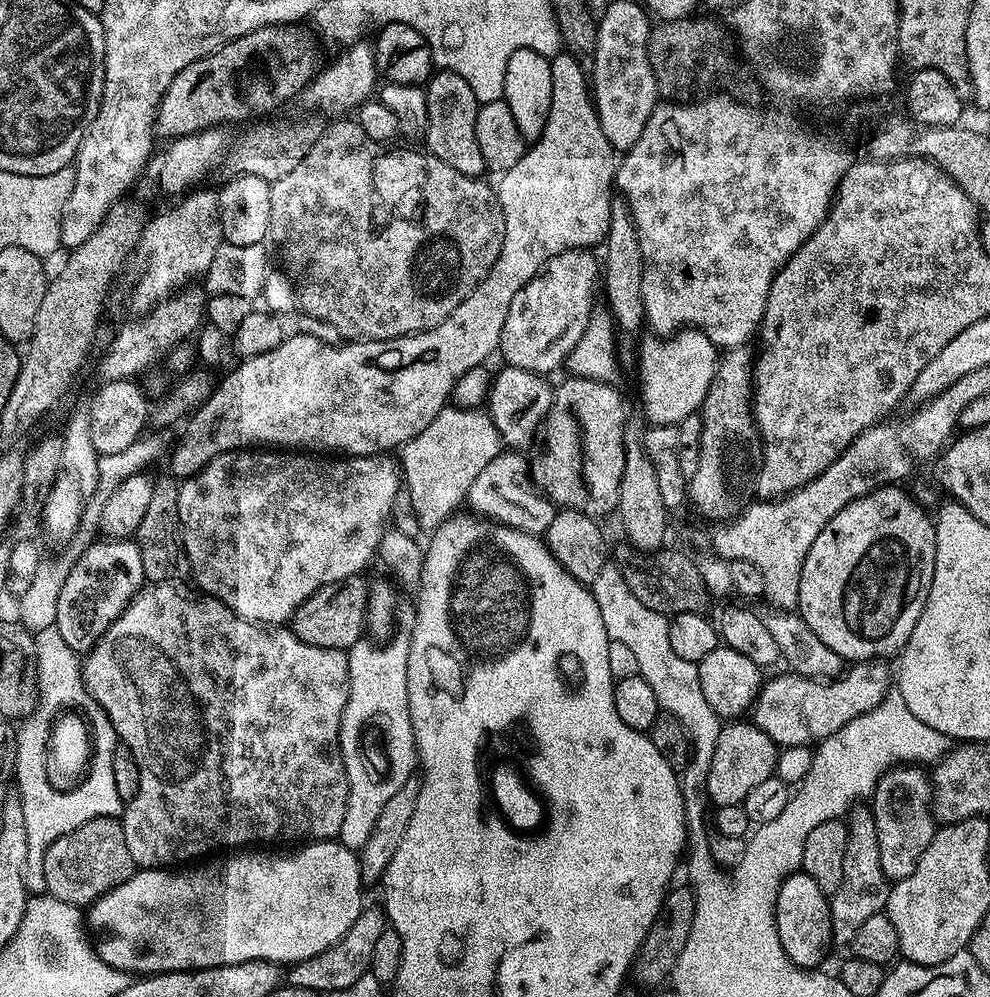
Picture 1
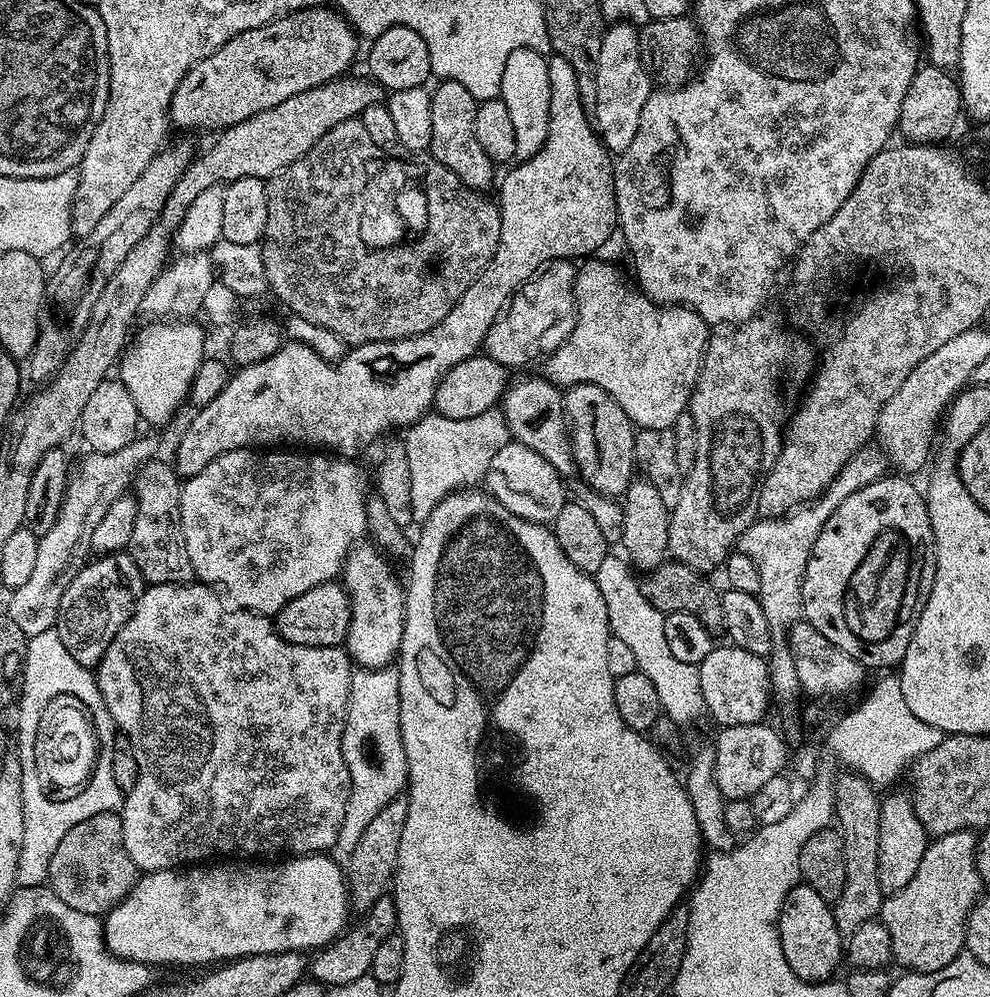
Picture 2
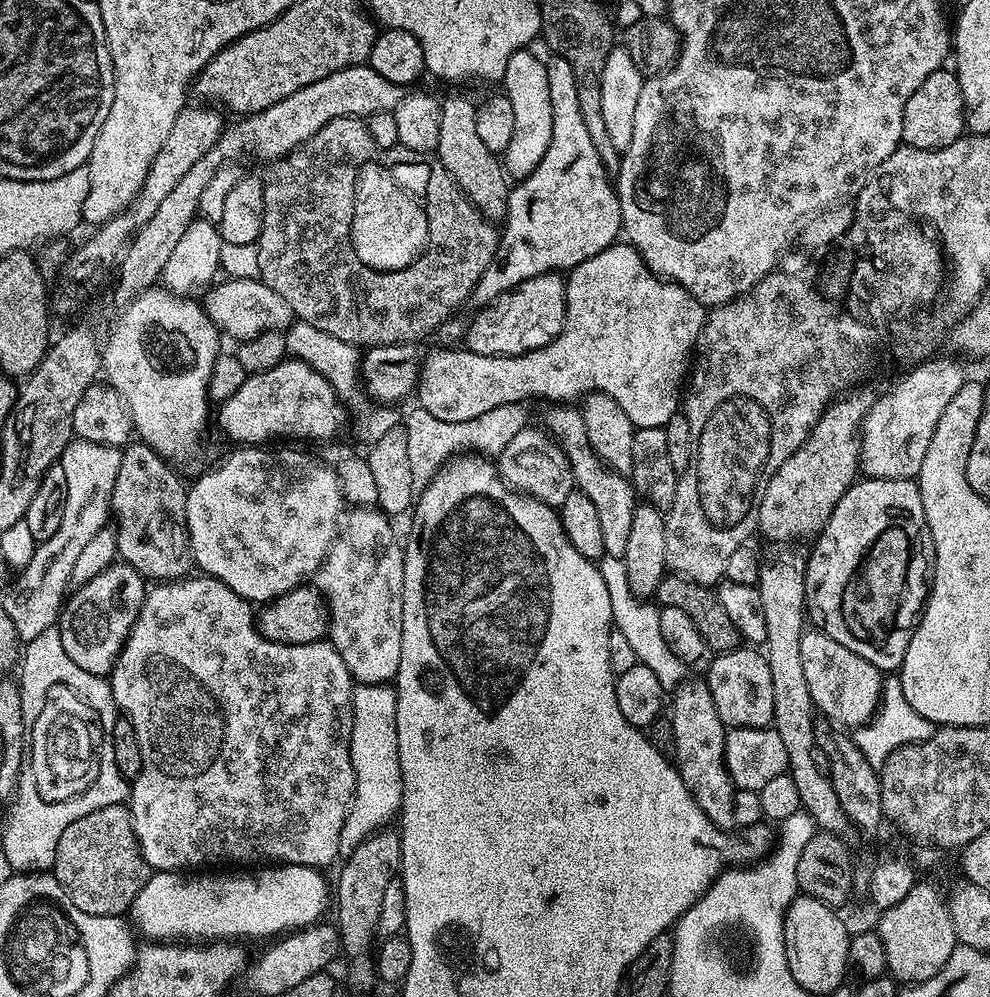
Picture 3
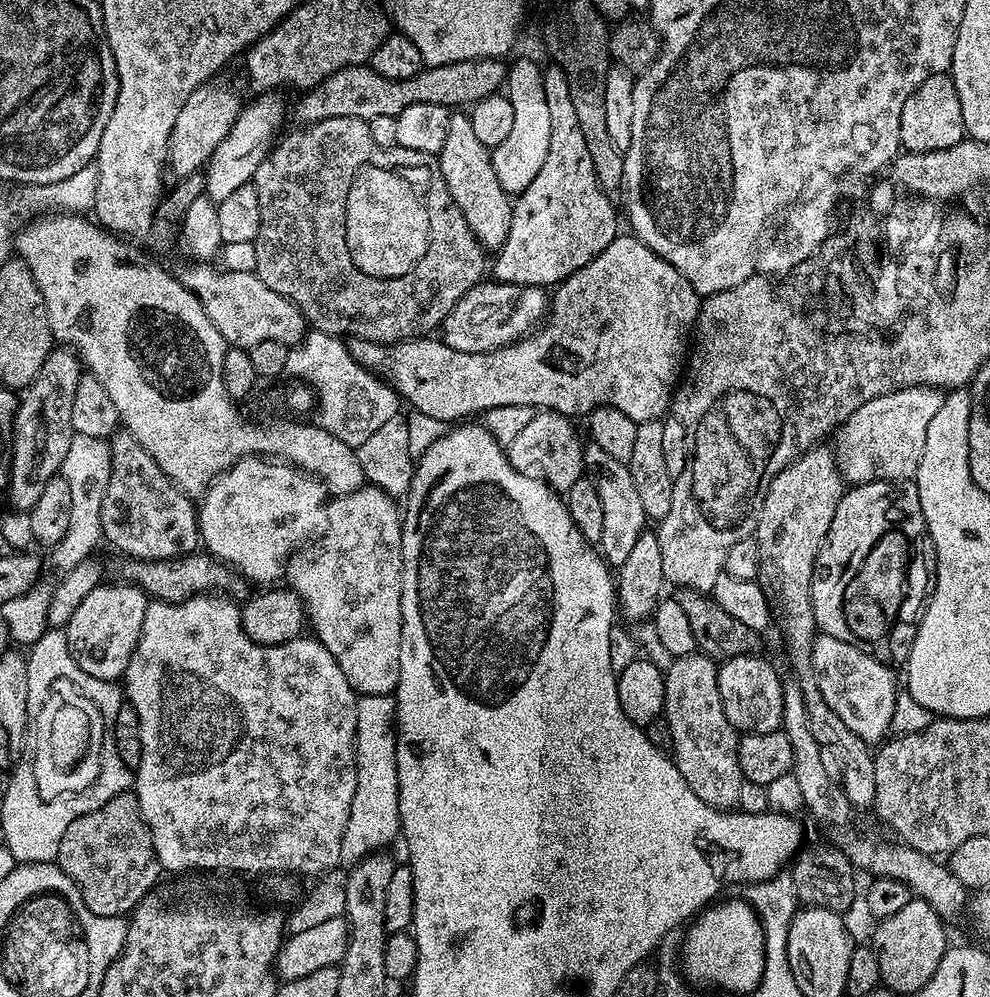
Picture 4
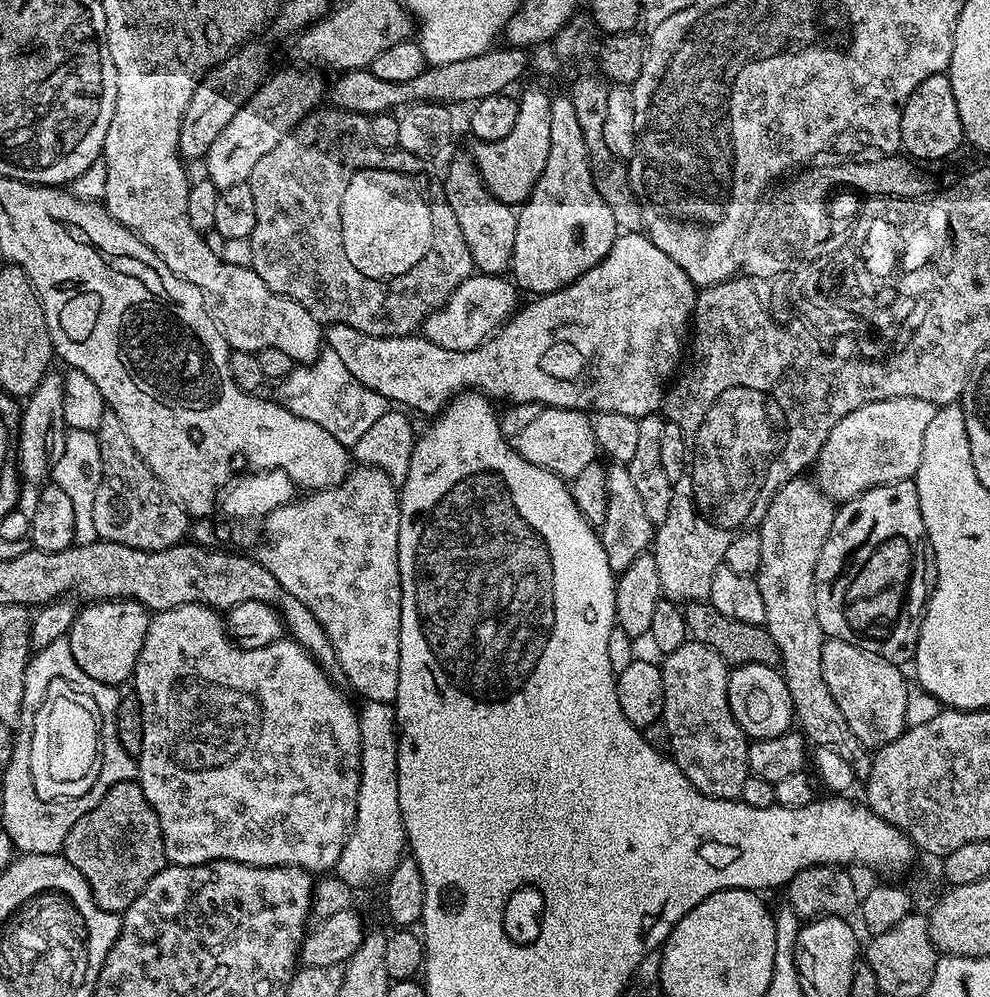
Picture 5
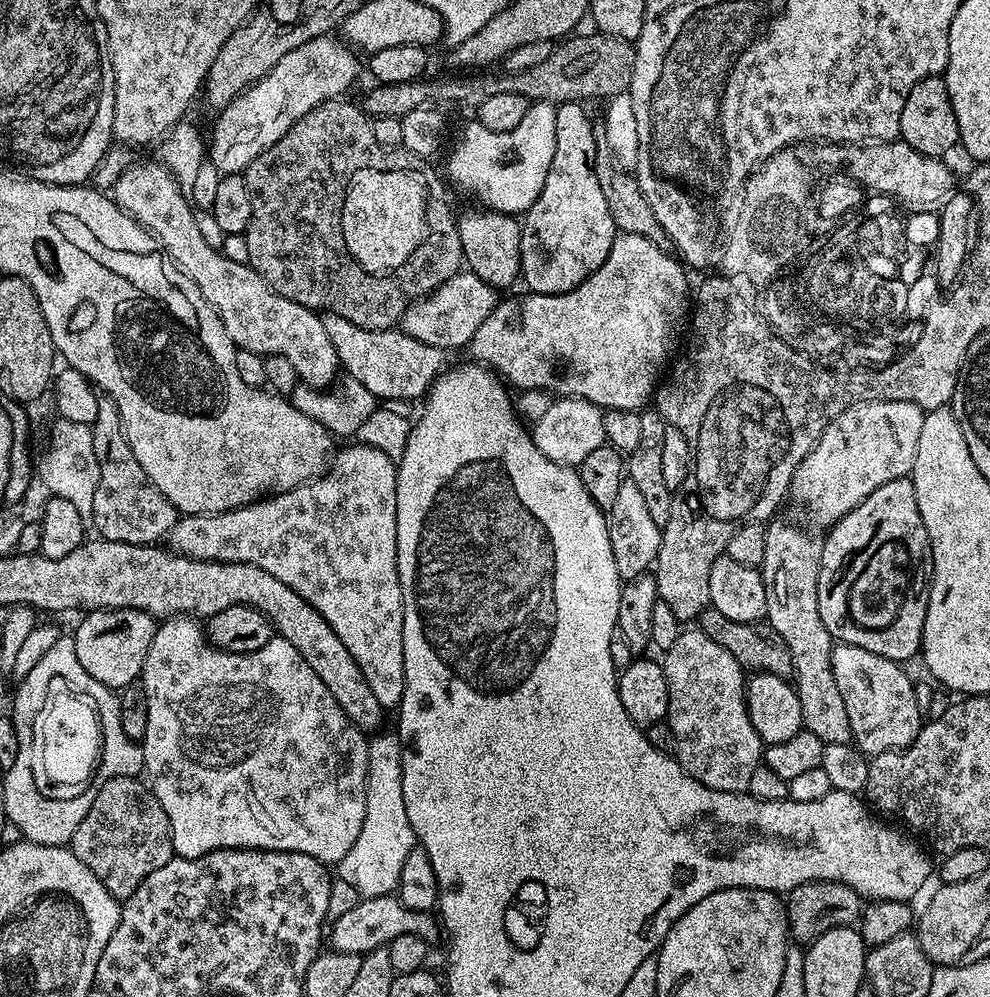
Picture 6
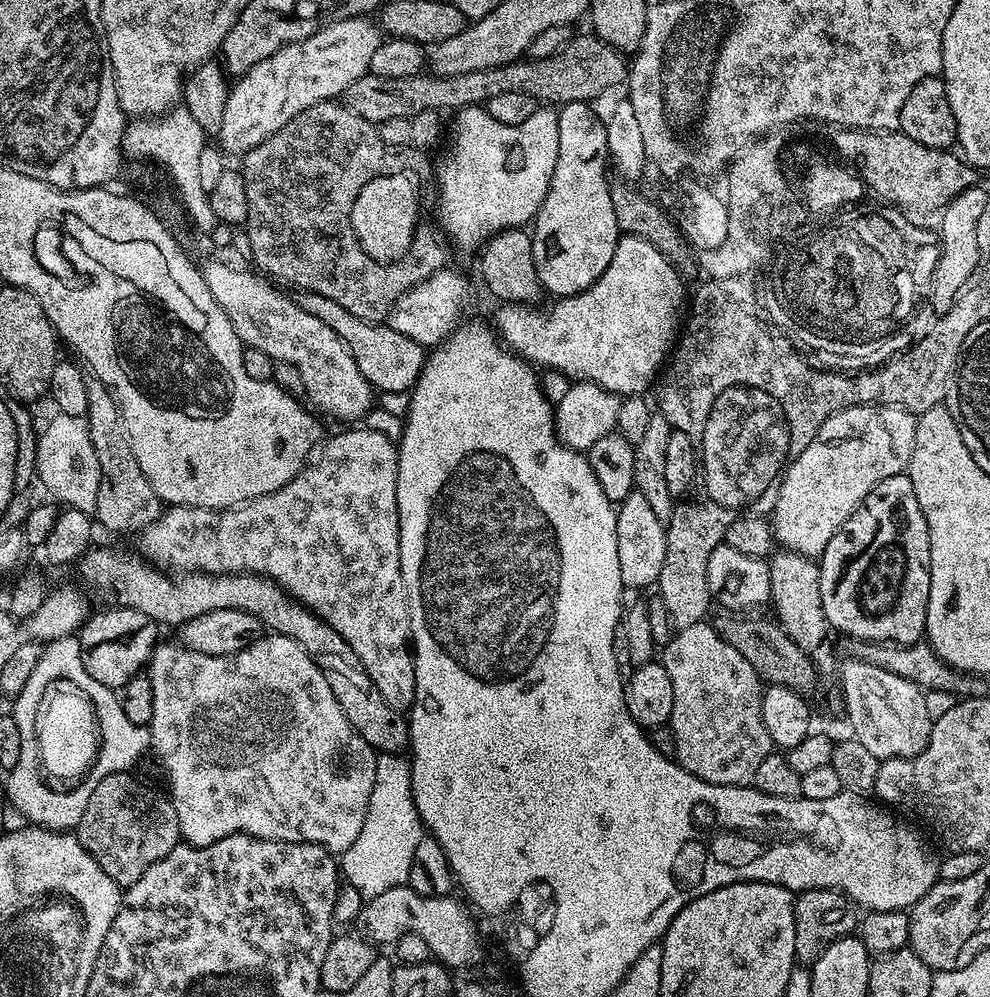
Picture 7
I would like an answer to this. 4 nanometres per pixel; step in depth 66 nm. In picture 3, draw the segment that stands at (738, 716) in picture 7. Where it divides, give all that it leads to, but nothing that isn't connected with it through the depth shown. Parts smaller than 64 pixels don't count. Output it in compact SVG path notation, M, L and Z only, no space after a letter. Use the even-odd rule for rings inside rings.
M685 679L678 690L671 693L670 712L671 708L670 719L676 743L674 763L686 790L690 790L702 814L706 814L714 826L725 830L735 829L734 794L738 789L728 777L728 767L724 761L726 729L722 718L718 718L718 710L714 710L714 698L710 698L707 679Z

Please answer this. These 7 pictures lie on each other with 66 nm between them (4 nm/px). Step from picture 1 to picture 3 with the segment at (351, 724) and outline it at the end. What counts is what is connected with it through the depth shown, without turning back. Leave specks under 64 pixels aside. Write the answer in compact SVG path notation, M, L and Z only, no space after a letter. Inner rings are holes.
M356 684L352 689L352 733L350 734L350 762L354 762L356 789L346 822L342 826L340 856L346 858L367 836L381 831L397 819L402 802L402 766L398 758L398 702L395 687L388 684Z

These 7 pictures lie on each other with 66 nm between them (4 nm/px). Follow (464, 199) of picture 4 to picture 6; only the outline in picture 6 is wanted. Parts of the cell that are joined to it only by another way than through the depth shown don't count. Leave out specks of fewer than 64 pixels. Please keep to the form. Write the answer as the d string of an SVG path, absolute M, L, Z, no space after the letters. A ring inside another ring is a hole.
M479 210L480 212L459 213L456 225L458 234L462 242L462 254L464 255L464 264L467 271L472 272L482 282L489 284L491 288L503 290L511 286L515 280L521 279L520 274L520 239L522 230L520 229L521 221L515 215L507 212L494 212L491 210Z

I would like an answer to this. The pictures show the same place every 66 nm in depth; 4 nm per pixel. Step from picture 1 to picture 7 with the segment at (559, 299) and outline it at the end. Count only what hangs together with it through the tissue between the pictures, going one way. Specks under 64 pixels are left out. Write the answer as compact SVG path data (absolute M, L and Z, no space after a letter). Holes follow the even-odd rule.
M441 270L421 284L415 284L388 312L386 322L398 334L406 334L406 338L414 338L414 342L425 346L435 346L447 340L457 327L456 319L460 311L468 304L468 292L464 289L464 280L454 272Z

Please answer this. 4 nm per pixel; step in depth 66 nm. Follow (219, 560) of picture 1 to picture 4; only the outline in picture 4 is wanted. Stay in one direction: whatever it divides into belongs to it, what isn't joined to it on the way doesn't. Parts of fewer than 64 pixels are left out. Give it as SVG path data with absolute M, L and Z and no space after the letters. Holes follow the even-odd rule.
M244 456L234 466L226 469L218 479L213 480L199 501L200 544L209 556L228 564L253 585L272 586L279 581L276 580L279 576L281 579L285 575L288 557L301 551L313 539L312 531L316 528L316 519L319 516L321 519L325 508L324 486L315 475L302 472L280 458Z

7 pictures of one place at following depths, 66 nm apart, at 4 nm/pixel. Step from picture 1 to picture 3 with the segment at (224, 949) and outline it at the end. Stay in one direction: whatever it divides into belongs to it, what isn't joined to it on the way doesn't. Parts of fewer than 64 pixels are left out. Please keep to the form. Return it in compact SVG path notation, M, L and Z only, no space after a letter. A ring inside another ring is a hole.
M297 864L257 868L252 880L242 880L238 872L233 876L196 876L200 874L189 875L184 870L153 871L134 898L131 923L148 942L267 941L311 928L327 908L329 911L330 884L324 881L321 869Z

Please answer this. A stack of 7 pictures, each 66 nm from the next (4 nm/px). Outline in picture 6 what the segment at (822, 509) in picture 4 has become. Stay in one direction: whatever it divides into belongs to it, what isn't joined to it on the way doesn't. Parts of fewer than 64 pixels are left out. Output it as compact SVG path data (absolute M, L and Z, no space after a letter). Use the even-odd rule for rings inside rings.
M788 520L767 521L766 554L760 563L760 577L766 586L766 623L786 642L790 650L794 687L802 704L802 718L807 731L818 734L823 744L853 743L846 702L834 682L832 649L834 641L818 614L818 570L822 558L822 540L811 536L807 527L799 528Z

